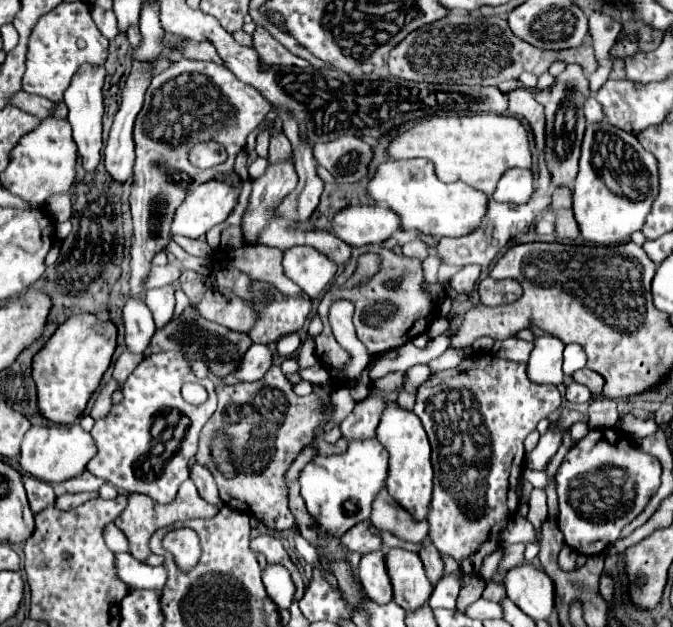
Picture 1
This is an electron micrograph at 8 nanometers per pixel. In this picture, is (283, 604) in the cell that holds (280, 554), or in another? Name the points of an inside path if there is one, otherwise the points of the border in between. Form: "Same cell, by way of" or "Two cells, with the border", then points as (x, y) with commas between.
Two cells, with the border (269, 562), (277, 562), (288, 569), (297, 586), (295, 601)

